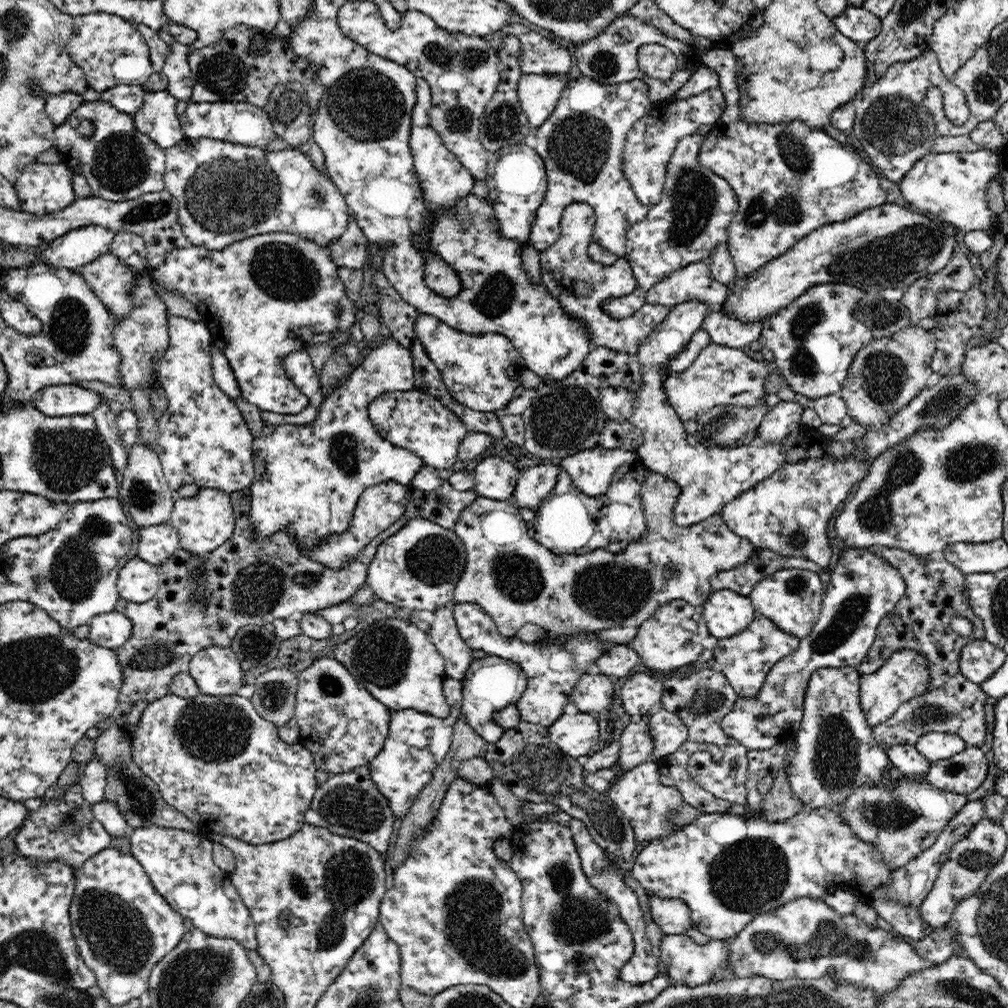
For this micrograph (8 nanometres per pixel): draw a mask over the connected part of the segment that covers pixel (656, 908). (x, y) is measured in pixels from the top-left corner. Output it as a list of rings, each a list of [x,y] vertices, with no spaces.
[[[649,893],[648,908],[652,921],[666,934],[684,934],[692,925],[691,910],[684,901],[664,899]]]

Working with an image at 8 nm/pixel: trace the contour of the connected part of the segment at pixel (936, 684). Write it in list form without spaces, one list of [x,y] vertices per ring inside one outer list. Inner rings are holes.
[[[883,546],[872,548],[874,554],[885,558],[892,566],[901,571],[905,579],[904,596],[877,626],[876,638],[866,659],[858,664],[856,673],[860,676],[877,672],[895,651],[903,649],[920,651],[930,660],[930,688],[943,688],[960,670],[962,648],[970,642],[984,639],[982,621],[975,615],[972,602],[965,597],[965,576],[946,559],[928,561],[918,555],[900,549],[889,549]],[[954,614],[969,618],[973,624],[971,635],[964,636],[954,632],[950,620]]]

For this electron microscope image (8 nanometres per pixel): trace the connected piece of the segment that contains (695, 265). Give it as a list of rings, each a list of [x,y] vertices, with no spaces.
[[[693,262],[675,270],[650,287],[646,301],[652,305],[674,308],[682,302],[722,305],[730,296],[731,286],[714,280],[708,262]]]

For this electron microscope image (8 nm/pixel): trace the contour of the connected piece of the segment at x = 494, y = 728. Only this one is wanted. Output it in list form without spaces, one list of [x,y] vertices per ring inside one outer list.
[[[488,655],[486,658],[474,659],[461,682],[463,685],[462,716],[466,718],[470,728],[484,740],[488,743],[496,742],[505,730],[496,724],[493,717],[503,709],[514,708],[518,703],[522,692],[527,689],[524,670],[506,658]]]

